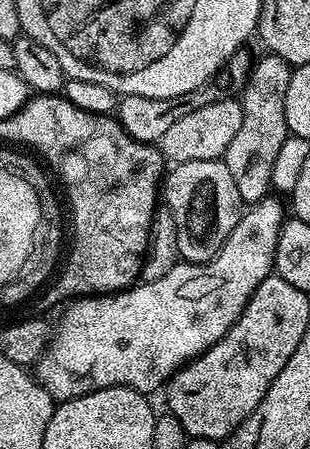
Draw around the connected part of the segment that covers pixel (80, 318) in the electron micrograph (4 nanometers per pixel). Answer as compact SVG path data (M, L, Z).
M274 197L265 198L240 214L233 233L229 233L225 245L208 263L181 261L157 281L140 282L118 293L74 300L60 317L59 328L56 331L54 328L42 357L34 364L35 378L55 401L75 399L99 387L131 387L144 393L152 393L158 387L160 390L184 363L196 359L225 337L237 317L241 317L257 285L272 274L277 237L284 222L282 205Z

